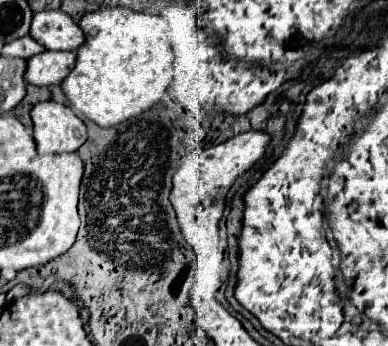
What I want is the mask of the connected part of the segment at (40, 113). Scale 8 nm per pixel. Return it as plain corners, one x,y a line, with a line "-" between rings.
40,102
32,108
34,140
40,154
76,152
86,140
86,124
64,104

